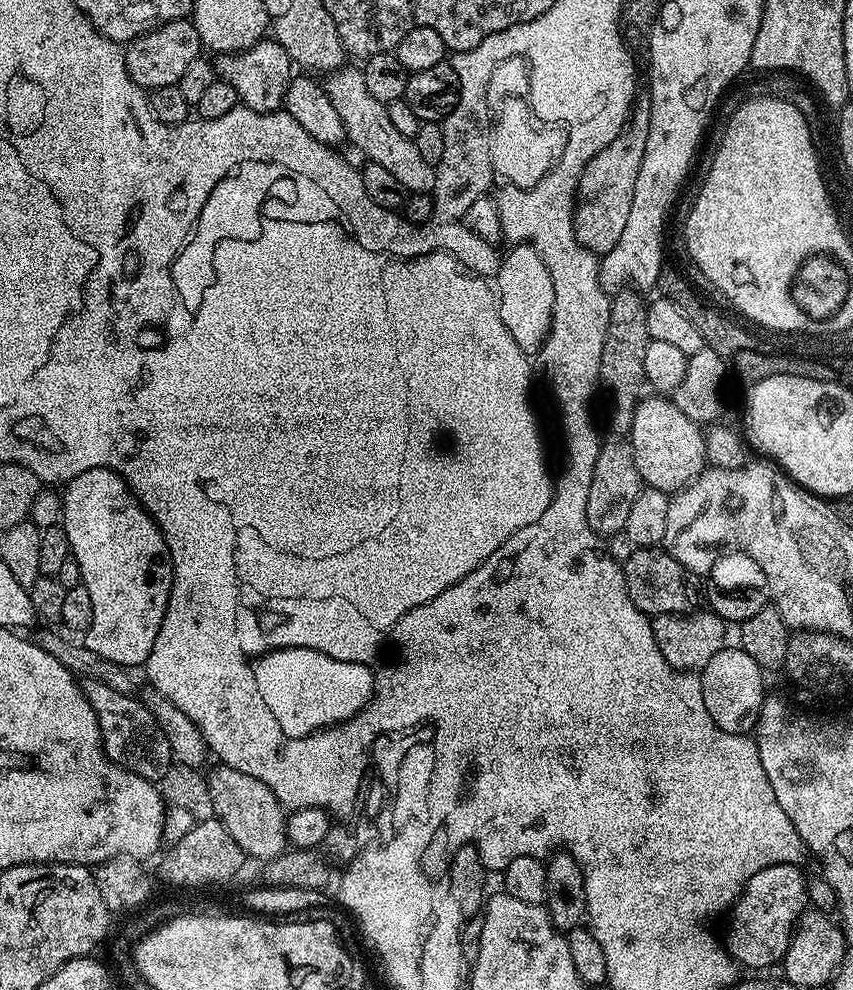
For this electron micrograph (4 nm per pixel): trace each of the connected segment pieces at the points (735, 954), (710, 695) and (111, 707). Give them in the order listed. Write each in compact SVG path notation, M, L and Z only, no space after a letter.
M775 864L758 870L758 874L754 874L754 878L746 882L736 903L730 909L732 921L728 924L728 941L726 940L728 955L736 961L737 965L744 967L745 964L748 968L768 968L771 964L779 965L783 961L792 941L792 931L809 903L808 881L805 874L799 872L800 870L794 864Z
M725 646L718 654L714 654L714 658L710 658L710 662L706 662L699 677L706 710L710 710L710 718L714 718L716 725L735 736L751 733L766 699L766 673L758 666L758 662L754 662L754 658L750 658L750 654L746 654L739 646Z
M85 679L82 687L86 702L90 702L96 715L104 753L127 772L155 781L161 769L169 763L170 756L167 751L156 752L162 748L162 740L150 710L137 697L135 700L135 695L110 690L110 686L101 680Z

